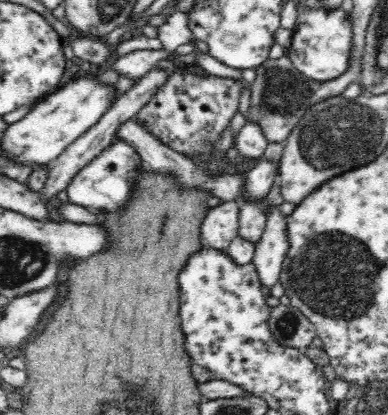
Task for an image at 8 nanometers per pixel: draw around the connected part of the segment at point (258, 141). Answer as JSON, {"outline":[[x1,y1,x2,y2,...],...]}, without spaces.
{"outline":[[246,123,234,138,232,156,239,160,254,160,264,158,268,142,260,127,254,123]]}

